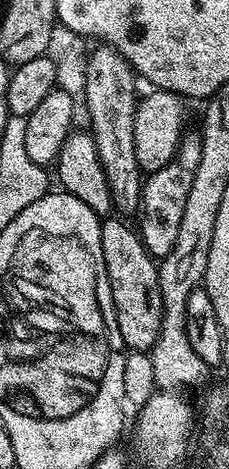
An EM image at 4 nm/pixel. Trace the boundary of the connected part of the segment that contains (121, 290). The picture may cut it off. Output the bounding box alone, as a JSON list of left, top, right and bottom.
[100,218,162,353]

